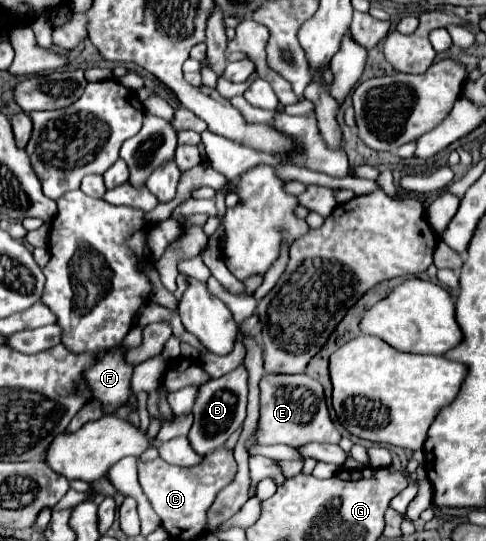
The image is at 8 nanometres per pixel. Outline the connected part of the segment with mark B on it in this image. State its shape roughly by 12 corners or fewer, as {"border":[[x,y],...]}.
{"border":[[245,367],[201,385],[189,443],[221,447],[245,421]]}

